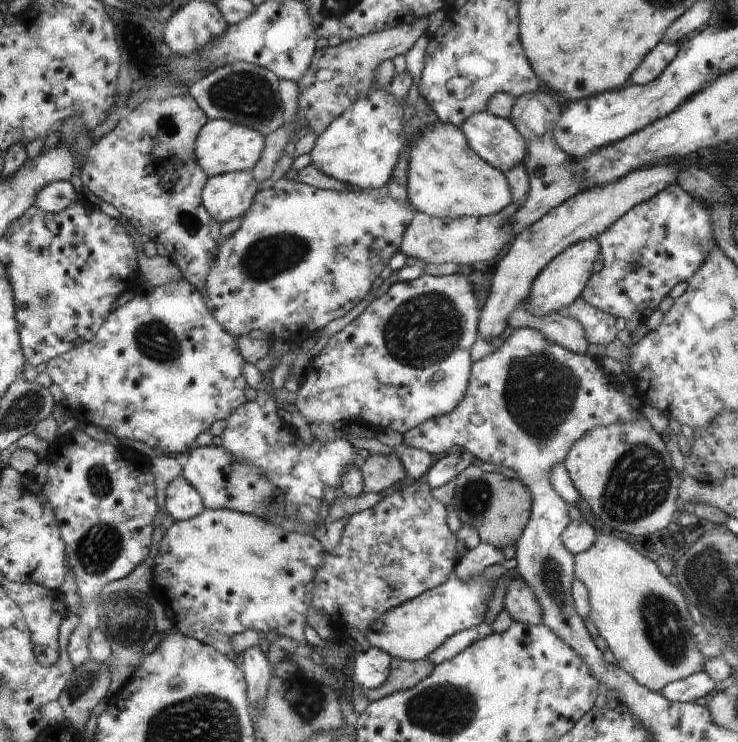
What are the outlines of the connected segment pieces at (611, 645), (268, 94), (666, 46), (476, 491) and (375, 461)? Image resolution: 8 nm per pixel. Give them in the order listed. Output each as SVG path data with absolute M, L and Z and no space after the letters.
M606 530L596 534L596 540L584 552L575 554L575 578L580 580L589 592L590 618L608 644L608 648L616 658L616 665L635 677L644 688L652 692L662 691L667 684L689 676L696 675L706 668L707 660L696 644L692 628L696 625L684 594L668 582L668 578L660 572L653 560L648 560L636 552L629 542Z
M235 62L216 68L210 76L204 76L189 86L190 96L200 105L208 120L226 120L254 129L262 136L284 124L284 110L279 95L279 78L267 68Z
M668 41L660 42L658 46L643 59L640 66L636 68L632 75L633 84L645 85L652 82L655 78L658 78L664 70L666 70L668 64L676 58L677 54L677 43Z
M475 465L467 466L455 479L454 496L450 506L456 510L462 524L476 529L479 542L492 544L502 550L515 546L522 538L532 511L532 495L520 479L511 479L500 473L486 473Z
M369 454L363 459L364 489L363 492L378 493L390 488L406 478L406 470L398 454Z

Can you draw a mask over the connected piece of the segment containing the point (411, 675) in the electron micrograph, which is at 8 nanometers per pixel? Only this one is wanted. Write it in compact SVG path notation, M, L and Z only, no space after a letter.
M395 658L394 662L391 663L390 670L386 682L376 688L363 690L363 694L370 703L382 700L394 692L415 687L421 680L432 674L435 666L430 662L430 658L414 662Z

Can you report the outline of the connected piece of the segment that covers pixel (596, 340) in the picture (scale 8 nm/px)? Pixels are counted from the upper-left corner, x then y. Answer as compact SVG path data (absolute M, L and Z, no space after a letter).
M581 296L574 304L564 310L566 316L576 318L586 332L586 340L592 344L610 344L617 334L615 322L617 317L602 312L599 308L592 308Z

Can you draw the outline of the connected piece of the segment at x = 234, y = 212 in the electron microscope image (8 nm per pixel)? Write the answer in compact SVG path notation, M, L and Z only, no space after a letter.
M232 171L212 176L203 188L204 208L220 225L243 216L255 202L258 182L252 172Z

